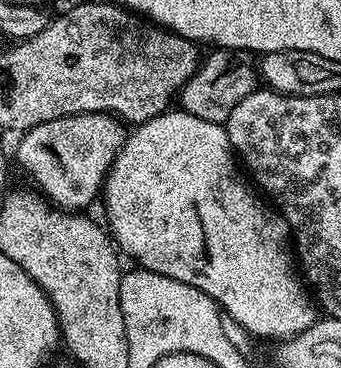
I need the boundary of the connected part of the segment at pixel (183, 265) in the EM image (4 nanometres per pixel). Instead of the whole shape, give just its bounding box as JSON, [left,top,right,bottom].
[102,110,318,342]

